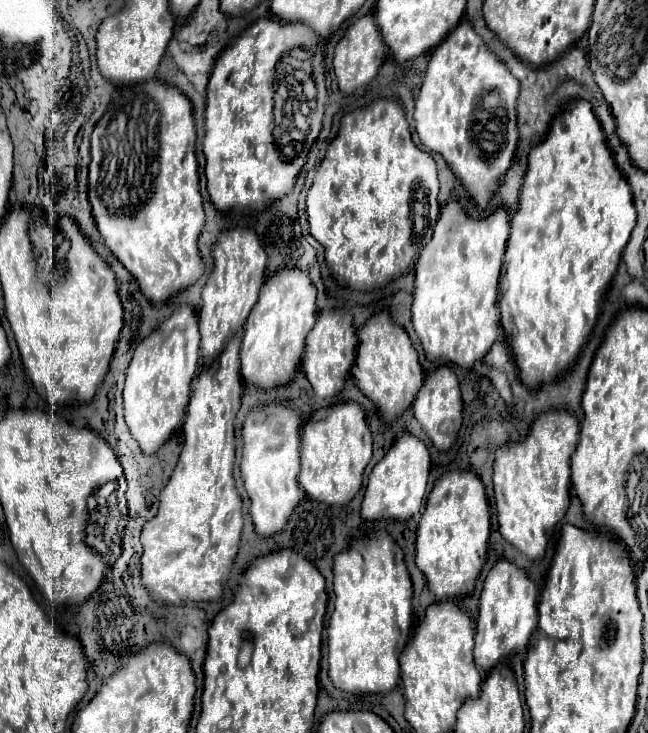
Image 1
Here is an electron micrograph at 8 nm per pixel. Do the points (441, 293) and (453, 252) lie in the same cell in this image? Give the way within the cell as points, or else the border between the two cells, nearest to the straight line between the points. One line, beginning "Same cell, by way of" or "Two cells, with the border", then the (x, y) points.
Same cell, by way of (455, 273)

